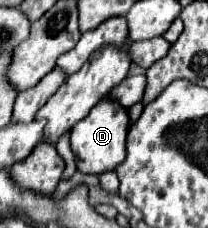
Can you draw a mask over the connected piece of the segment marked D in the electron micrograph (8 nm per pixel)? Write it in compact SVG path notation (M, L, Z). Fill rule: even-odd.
M103 97L99 105L95 105L91 113L83 117L79 123L75 123L71 129L71 149L75 153L77 169L83 173L97 175L119 165L119 161L123 161L125 157L127 129L129 129L129 111L111 97Z

